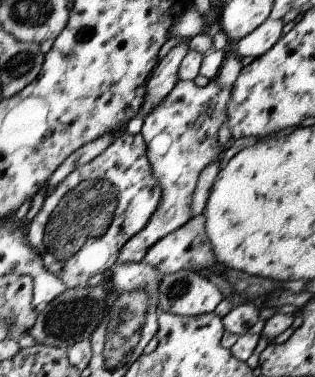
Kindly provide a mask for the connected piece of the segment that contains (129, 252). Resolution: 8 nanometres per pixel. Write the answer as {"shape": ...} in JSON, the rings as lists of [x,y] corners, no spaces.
{"shape":[[[217,78],[210,80],[204,87],[197,86],[194,81],[178,79],[173,91],[144,117],[140,132],[147,145],[153,177],[161,187],[161,201],[147,227],[123,245],[117,265],[131,261],[139,263],[156,241],[173,233],[193,217],[191,204],[199,175],[211,161],[220,160],[223,155],[217,137],[221,125],[228,119],[227,106],[231,101],[231,91],[233,85],[223,87]]]}

